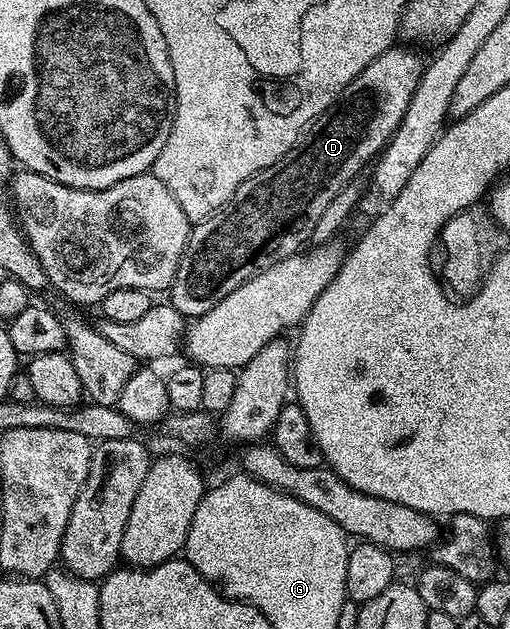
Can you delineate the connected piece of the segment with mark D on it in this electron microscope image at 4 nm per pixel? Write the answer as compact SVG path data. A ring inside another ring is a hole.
M396 44L390 50L386 50L381 56L377 56L377 60L373 60L373 64L369 64L369 68L365 68L355 79L347 85L347 89L340 94L339 99L333 103L329 109L316 118L305 131L305 137L296 142L293 149L285 152L285 156L281 156L281 160L277 160L277 164L269 164L269 168L265 168L261 172L257 172L253 176L249 176L249 180L245 180L245 184L241 184L241 188L237 188L237 192L233 192L233 196L227 201L223 207L215 214L211 214L201 222L196 222L191 227L191 234L187 238L187 247L183 249L183 255L179 261L179 267L175 273L175 279L172 280L169 287L170 305L174 306L178 314L182 314L184 319L194 320L201 317L205 312L209 312L209 308L213 308L217 304L221 304L221 300L225 300L225 296L229 296L229 292L233 292L233 288L237 288L241 284L245 284L245 280L249 280L253 275L259 274L265 268L269 268L273 264L277 264L277 260L285 260L289 256L300 253L311 242L311 233L317 224L317 219L325 213L325 207L333 204L333 196L337 196L337 192L341 192L341 188L345 188L345 184L349 184L354 178L360 177L368 169L369 163L377 158L387 147L387 141L397 132L397 128L401 124L401 120L405 116L405 108L409 108L409 100L413 96L413 92L419 83L419 77L423 75L425 58L419 54L414 54L406 45Z

